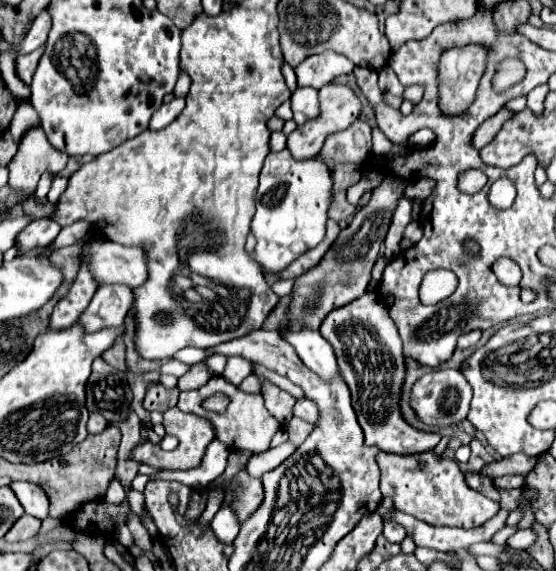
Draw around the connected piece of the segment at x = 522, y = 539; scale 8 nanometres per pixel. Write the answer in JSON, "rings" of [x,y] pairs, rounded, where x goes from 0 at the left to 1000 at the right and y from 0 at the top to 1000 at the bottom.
{"rings":[[[932,926],[921,940],[912,946],[912,953],[928,963],[946,963],[964,946],[964,935],[957,926]]]}

